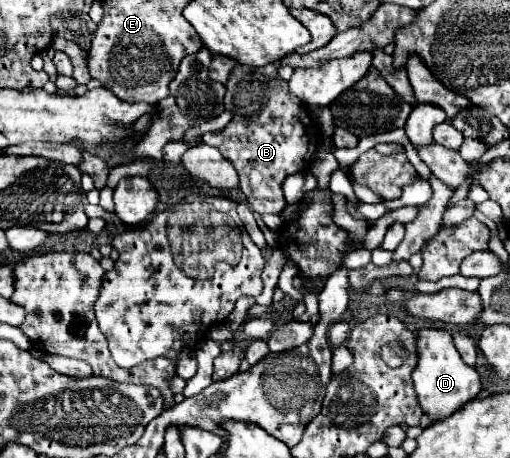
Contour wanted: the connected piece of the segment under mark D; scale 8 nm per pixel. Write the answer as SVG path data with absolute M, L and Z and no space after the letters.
M421 327L415 331L417 335L417 365L413 369L413 385L419 395L419 403L423 411L435 421L449 417L453 411L461 409L469 399L473 399L481 391L481 379L475 367L463 365L459 357L453 337L447 329Z

